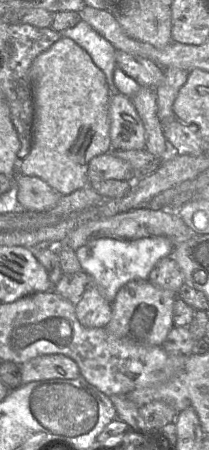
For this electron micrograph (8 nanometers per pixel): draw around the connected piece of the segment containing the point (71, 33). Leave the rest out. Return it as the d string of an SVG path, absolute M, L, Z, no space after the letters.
M83 20L59 33L61 37L76 42L91 56L96 66L105 74L110 95L116 94L118 91L113 80L113 72L117 68L115 47Z

